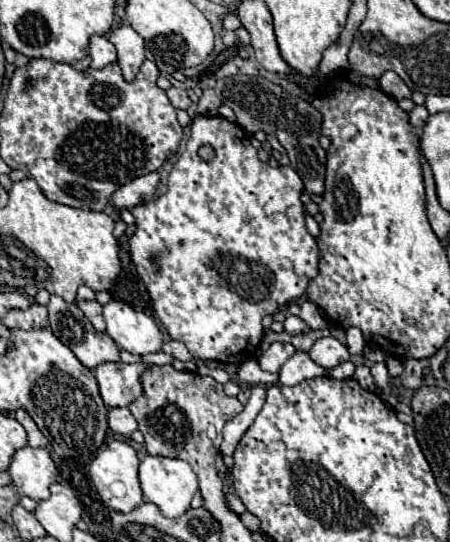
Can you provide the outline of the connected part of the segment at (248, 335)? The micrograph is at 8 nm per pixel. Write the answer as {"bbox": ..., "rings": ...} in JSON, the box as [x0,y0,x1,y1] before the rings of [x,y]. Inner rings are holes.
{"bbox":[130,115,318,365],"rings":[[[222,115],[194,117],[190,139],[186,143],[186,151],[176,159],[172,171],[168,173],[168,185],[166,185],[168,191],[162,197],[158,197],[156,201],[150,201],[146,205],[138,205],[138,207],[130,209],[130,213],[136,219],[136,231],[130,237],[130,259],[150,293],[150,299],[152,299],[152,305],[154,305],[154,311],[156,311],[160,323],[164,325],[164,329],[168,331],[168,335],[172,339],[182,341],[188,347],[194,361],[202,361],[202,363],[218,361],[224,365],[230,365],[230,363],[240,365],[240,363],[252,359],[258,351],[258,345],[262,341],[262,319],[266,315],[276,313],[278,307],[304,295],[308,281],[318,273],[318,247],[316,247],[316,239],[308,233],[308,229],[304,225],[304,205],[300,201],[300,193],[302,193],[304,185],[302,185],[302,179],[298,177],[298,173],[290,167],[272,169],[268,163],[264,167],[264,163],[258,159],[258,151],[252,147],[250,139],[236,125],[230,125],[228,121],[226,123],[224,121],[226,121],[226,117],[222,117]],[[204,145],[210,145],[214,149],[214,159],[204,161],[198,155],[198,149]]]}

